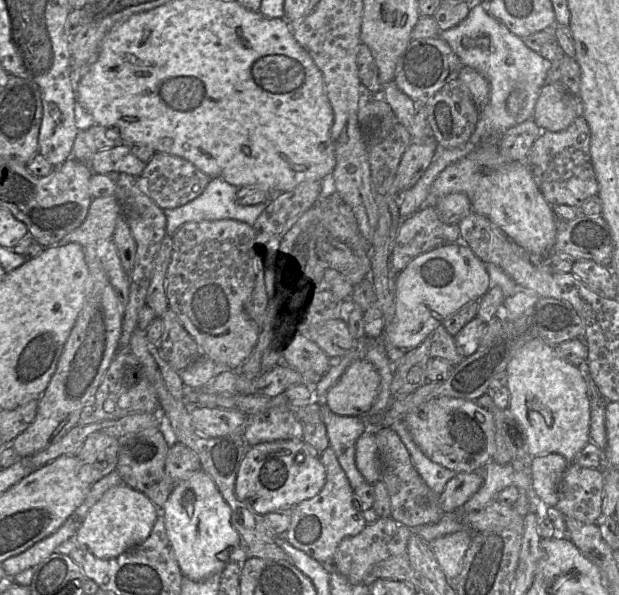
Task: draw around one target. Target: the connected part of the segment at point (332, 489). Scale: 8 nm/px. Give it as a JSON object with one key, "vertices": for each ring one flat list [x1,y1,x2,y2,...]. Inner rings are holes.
{"vertices":[[331,447,320,454,326,470,326,482,314,497,293,507,293,516,285,534,286,540,295,548,326,566,333,567,333,558,339,544,346,538,358,535,367,526,363,512,353,505,354,490]]}

